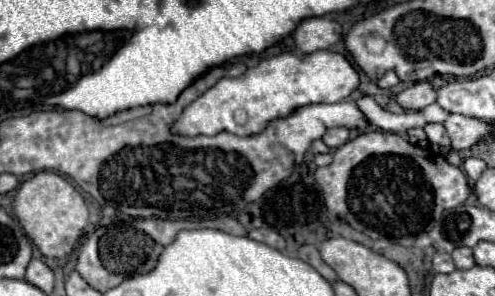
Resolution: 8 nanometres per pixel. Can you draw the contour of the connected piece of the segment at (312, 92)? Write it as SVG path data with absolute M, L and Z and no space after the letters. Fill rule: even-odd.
M318 50L314 54L294 56L280 54L262 60L256 68L246 70L240 78L220 78L216 86L196 98L182 116L170 126L172 134L182 136L214 136L218 132L232 132L236 136L260 134L264 124L274 118L286 118L296 108L310 104L334 104L348 98L358 88L358 72L336 52Z

